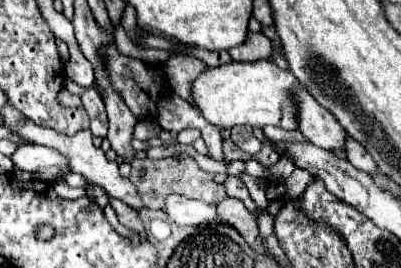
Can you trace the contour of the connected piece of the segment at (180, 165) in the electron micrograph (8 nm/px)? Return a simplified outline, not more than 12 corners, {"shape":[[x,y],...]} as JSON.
{"shape":[[188,153],[134,159],[130,181],[146,207],[168,195],[208,205],[226,199],[214,173]]}

